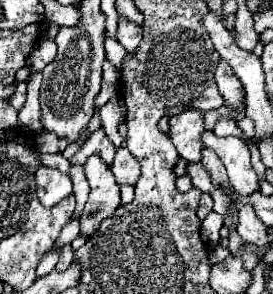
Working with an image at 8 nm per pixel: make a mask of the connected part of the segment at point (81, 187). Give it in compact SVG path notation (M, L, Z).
M71 166L69 176L71 176L71 180L73 180L73 194L75 194L75 198L77 198L77 208L75 208L75 212L73 212L73 218L77 218L77 216L81 216L83 206L85 206L87 196L89 196L89 182L87 182L85 172L83 172L81 166Z

